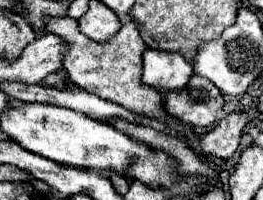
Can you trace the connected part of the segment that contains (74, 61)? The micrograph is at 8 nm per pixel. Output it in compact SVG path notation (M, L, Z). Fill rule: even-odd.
M49 17L49 19L45 19L45 29L43 31L57 33L67 41L69 51L67 51L67 59L63 61L63 67L65 67L71 83L79 85L81 89L85 89L89 93L95 93L101 99L113 101L113 103L117 103L117 105L121 105L121 107L125 107L133 113L139 113L147 119L157 119L159 123L171 127L171 129L177 129L185 143L189 143L193 139L199 139L199 135L191 127L183 125L179 119L175 119L171 115L165 115L161 93L155 87L149 87L141 81L141 71L143 71L141 57L147 51L147 45L141 39L139 31L135 29L133 21L125 23L119 29L119 33L105 43L97 43L97 41L91 41L89 37L85 37L79 31L79 23L71 17Z

